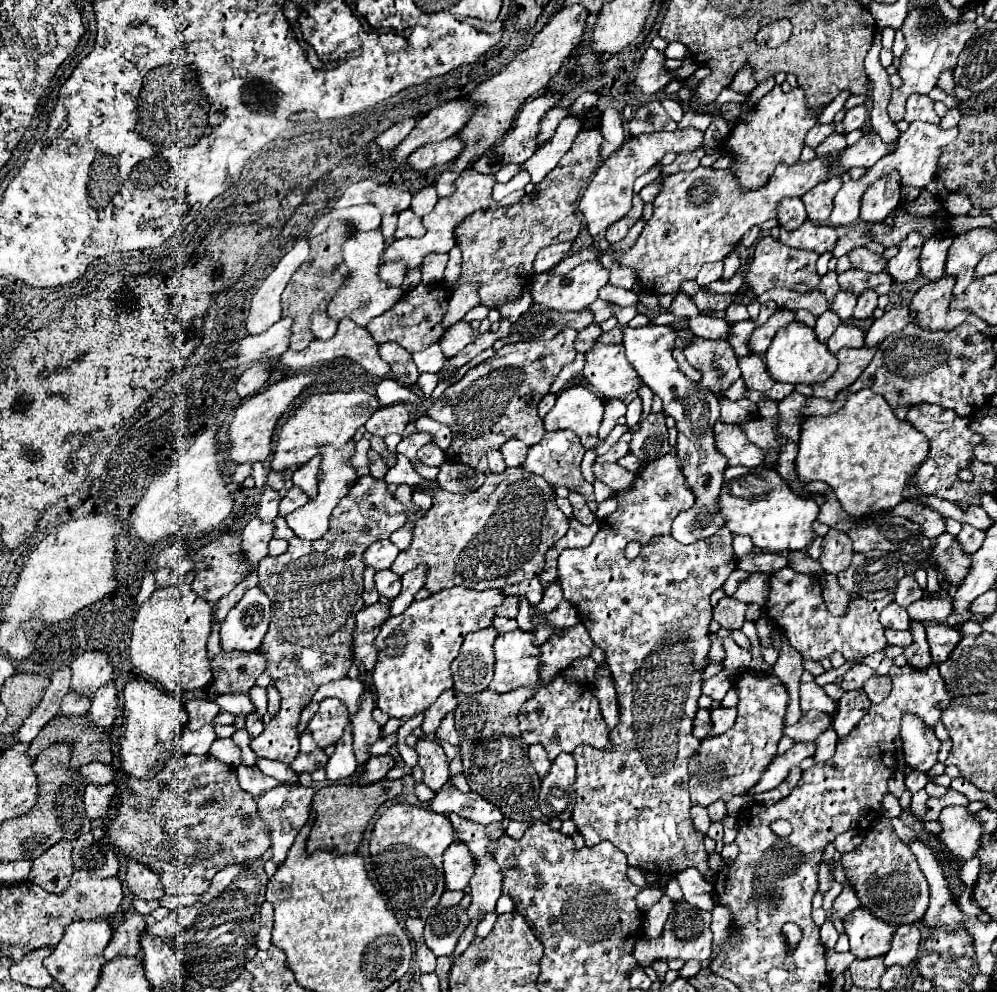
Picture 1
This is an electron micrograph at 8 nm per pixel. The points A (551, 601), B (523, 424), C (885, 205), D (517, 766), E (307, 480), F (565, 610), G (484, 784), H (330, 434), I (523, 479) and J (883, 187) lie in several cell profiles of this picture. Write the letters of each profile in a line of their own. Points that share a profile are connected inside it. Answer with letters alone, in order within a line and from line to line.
A
B
C J
D G
E
F
H
I

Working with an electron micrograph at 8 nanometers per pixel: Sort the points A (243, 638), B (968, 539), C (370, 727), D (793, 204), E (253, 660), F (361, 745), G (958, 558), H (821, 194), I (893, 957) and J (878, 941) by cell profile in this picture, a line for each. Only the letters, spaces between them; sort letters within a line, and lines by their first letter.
A
B
C F
D
E
G
H
I
J

